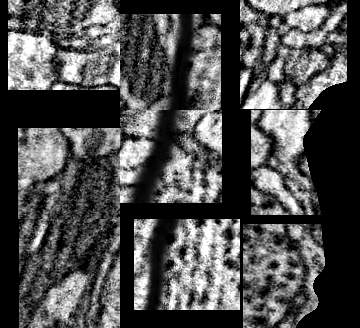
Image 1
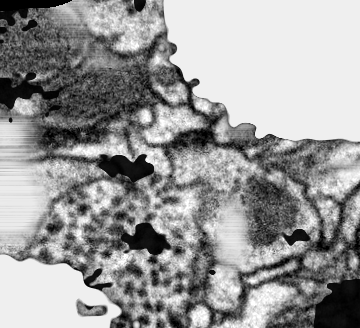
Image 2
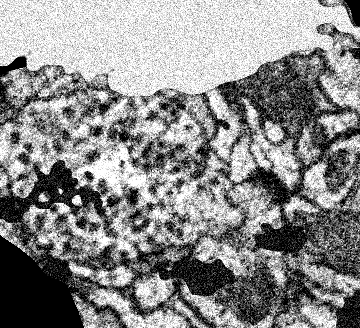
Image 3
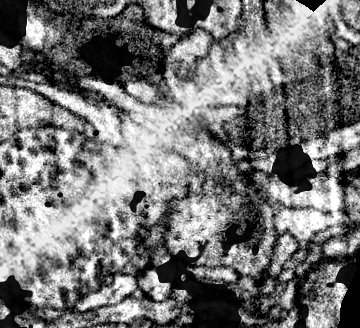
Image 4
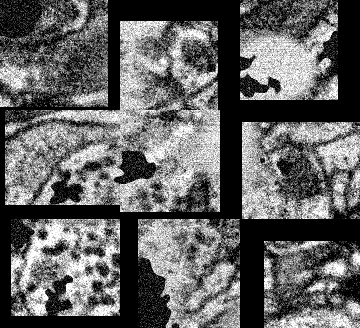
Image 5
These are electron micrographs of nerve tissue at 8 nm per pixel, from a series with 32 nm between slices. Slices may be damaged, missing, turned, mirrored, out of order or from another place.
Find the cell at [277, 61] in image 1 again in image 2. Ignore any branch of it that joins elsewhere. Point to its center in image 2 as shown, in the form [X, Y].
[308, 287]

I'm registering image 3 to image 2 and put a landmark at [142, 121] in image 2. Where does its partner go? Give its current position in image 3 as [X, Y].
[268, 133]

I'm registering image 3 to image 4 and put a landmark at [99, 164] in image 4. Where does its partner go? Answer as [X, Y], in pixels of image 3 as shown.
[196, 160]

